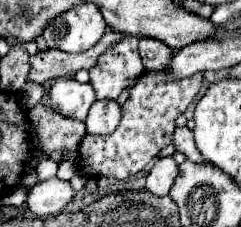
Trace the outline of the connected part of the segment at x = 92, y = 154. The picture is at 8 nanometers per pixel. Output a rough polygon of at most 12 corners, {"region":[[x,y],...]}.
{"region":[[148,74],[110,136],[86,136],[86,176],[126,180],[172,142],[202,74]]}

